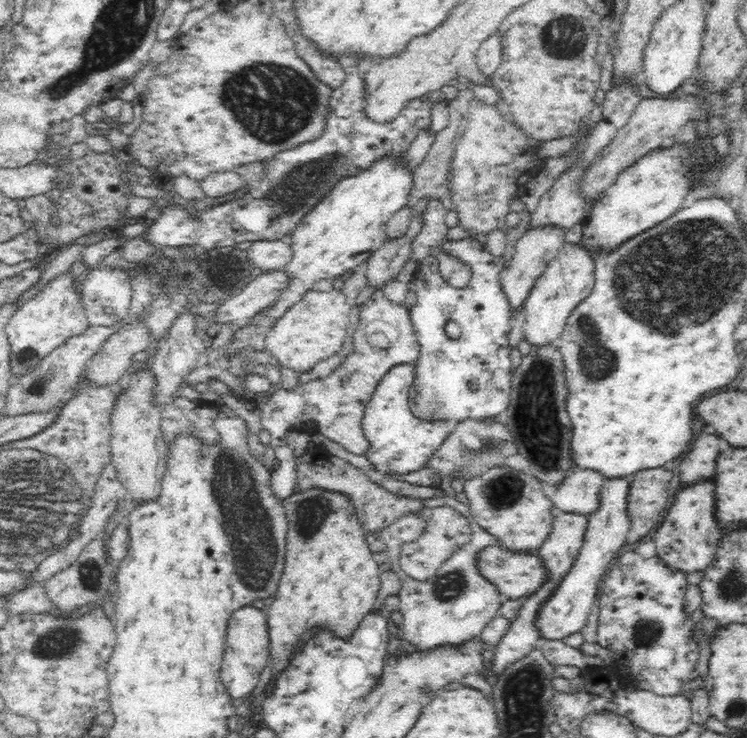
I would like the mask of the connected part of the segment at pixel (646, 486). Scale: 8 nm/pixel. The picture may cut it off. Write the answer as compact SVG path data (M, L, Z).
M663 467L638 471L629 476L627 511L630 530L626 542L636 542L663 520L662 512L668 504L666 485L670 478L670 474Z

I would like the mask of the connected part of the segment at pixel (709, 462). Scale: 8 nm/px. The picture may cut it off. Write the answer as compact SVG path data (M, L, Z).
M702 434L694 440L692 448L684 454L680 468L680 484L686 488L688 484L698 484L700 480L708 480L714 476L716 456L720 448L720 438Z

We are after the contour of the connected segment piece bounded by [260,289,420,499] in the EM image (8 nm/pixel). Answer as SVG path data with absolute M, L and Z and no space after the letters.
M377 289L371 298L361 305L360 322L358 322L358 328L353 333L353 344L354 347L346 356L343 364L327 377L311 380L303 385L298 385L293 390L276 387L260 404L262 429L267 430L272 435L270 445L275 450L277 463L271 474L270 486L272 492L279 498L285 499L292 496L296 486L297 472L294 465L296 456L288 446L288 435L295 430L303 430L312 434L320 433L322 436L344 446L348 452L363 455L369 447L369 442L365 439L362 429L365 404L372 398L378 383L391 367L405 363L414 364L419 358L420 352L409 310L404 307L404 304L396 304L388 300L382 289Z

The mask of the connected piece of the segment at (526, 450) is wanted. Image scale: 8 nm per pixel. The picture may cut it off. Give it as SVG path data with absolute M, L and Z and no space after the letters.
M556 344L532 347L522 364L512 372L510 402L503 414L503 422L514 437L517 452L530 464L530 474L556 486L575 466L571 459L572 421L564 406L568 391L563 372L564 358Z

